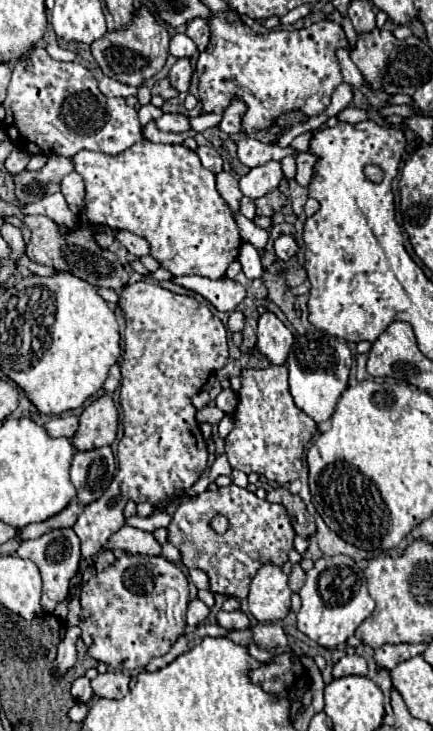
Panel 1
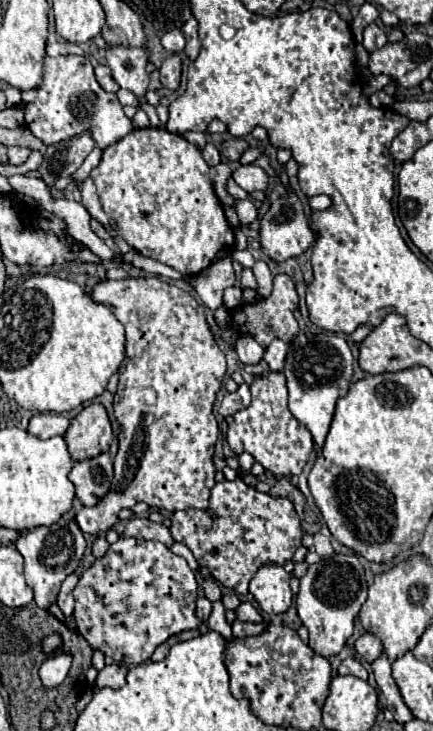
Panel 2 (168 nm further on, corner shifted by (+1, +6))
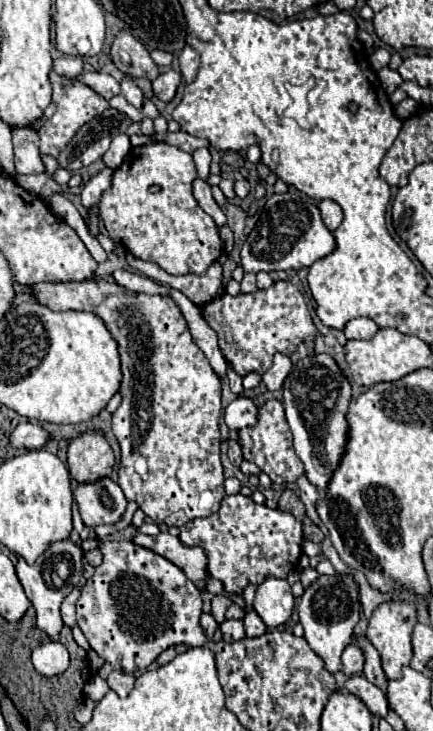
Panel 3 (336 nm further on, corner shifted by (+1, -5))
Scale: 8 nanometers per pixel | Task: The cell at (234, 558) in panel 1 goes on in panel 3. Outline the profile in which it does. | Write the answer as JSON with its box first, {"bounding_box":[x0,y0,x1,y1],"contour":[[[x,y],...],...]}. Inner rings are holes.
{"bounding_box":[180,493,302,595],"contour":[[[242,493],[226,495],[220,503],[220,509],[204,519],[192,519],[190,523],[180,527],[180,541],[186,547],[200,547],[208,557],[208,575],[212,579],[218,579],[224,583],[224,591],[228,595],[242,595],[248,585],[258,585],[266,577],[280,577],[286,579],[286,575],[296,567],[300,555],[302,555],[302,533],[300,523],[290,515],[288,511],[270,509],[266,505],[254,503],[250,497],[244,497]]]}

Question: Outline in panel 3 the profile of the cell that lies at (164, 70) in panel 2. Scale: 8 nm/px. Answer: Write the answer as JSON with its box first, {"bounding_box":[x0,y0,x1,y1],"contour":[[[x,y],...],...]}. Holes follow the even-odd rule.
{"bounding_box":[152,69,182,103],"contour":[[[174,69],[158,75],[158,77],[154,79],[154,83],[152,83],[152,85],[154,85],[154,95],[156,95],[158,99],[166,101],[166,103],[172,101],[174,95],[176,95],[176,87],[180,85],[180,79],[182,79],[182,75],[180,75],[178,71],[174,71]]]}

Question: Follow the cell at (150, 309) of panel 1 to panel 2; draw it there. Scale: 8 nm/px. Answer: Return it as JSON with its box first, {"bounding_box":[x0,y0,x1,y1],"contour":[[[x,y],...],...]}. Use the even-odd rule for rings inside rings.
{"bounding_box":[76,276,226,534],"contour":[[[150,276],[150,278],[126,278],[126,280],[104,280],[104,282],[98,282],[92,288],[90,298],[94,302],[98,302],[98,304],[110,304],[110,308],[116,314],[116,318],[124,324],[124,328],[126,328],[126,360],[122,362],[122,368],[120,368],[120,384],[118,384],[118,392],[114,396],[114,416],[116,416],[116,420],[120,424],[120,434],[118,434],[120,448],[118,448],[118,454],[114,458],[112,492],[104,500],[100,500],[98,506],[94,506],[94,508],[82,508],[76,514],[78,526],[82,528],[82,532],[88,532],[88,534],[106,532],[108,528],[112,528],[116,524],[118,512],[122,508],[132,508],[136,502],[146,502],[150,508],[166,510],[166,512],[190,510],[190,508],[202,508],[202,510],[206,510],[209,506],[210,490],[216,484],[216,480],[214,480],[216,468],[214,468],[212,456],[214,456],[214,446],[216,446],[216,440],[218,440],[218,422],[214,418],[212,408],[214,408],[214,402],[216,402],[216,394],[218,394],[218,390],[222,386],[222,378],[226,374],[226,358],[220,352],[218,342],[214,340],[214,334],[210,332],[210,326],[206,322],[206,316],[204,316],[202,306],[194,300],[194,296],[190,292],[186,292],[186,290],[182,290],[182,288],[170,284],[170,282],[164,282],[158,276]]]}

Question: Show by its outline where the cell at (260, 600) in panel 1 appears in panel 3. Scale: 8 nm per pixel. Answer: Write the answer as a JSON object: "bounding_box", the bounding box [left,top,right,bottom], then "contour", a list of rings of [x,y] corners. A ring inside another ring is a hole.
{"bounding_box":[254,577,294,627],"contour":[[[268,577],[256,587],[254,611],[262,617],[266,627],[278,627],[286,623],[294,609],[294,597],[286,579]]]}

